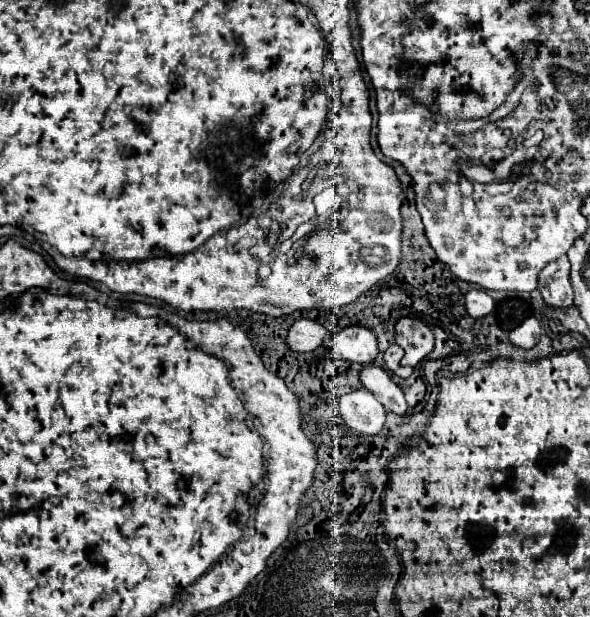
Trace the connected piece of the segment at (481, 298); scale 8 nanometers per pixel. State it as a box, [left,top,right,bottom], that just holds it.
[465,290,495,318]

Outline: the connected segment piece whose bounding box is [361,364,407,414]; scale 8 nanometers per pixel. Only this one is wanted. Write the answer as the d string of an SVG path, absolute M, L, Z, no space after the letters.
M365 366L361 370L361 382L367 390L375 394L375 398L385 406L385 410L395 412L395 414L405 414L407 402L403 396L403 390L391 380L391 376L379 368L379 366Z

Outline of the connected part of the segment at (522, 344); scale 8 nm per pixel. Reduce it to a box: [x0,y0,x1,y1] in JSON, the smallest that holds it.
[509,316,541,348]

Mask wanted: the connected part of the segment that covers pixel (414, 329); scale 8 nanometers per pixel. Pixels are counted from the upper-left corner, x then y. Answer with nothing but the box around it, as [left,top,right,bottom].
[395,318,435,366]

